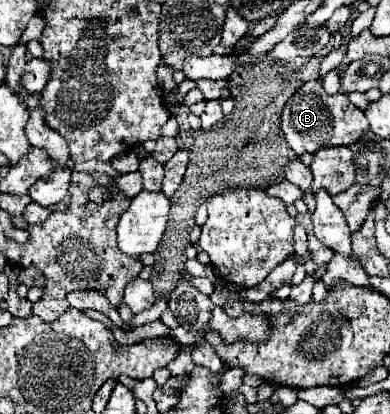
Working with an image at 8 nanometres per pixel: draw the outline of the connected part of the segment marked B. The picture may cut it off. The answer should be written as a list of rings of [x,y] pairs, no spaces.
[[[320,80],[304,82],[292,98],[286,102],[280,118],[280,130],[288,142],[288,146],[302,156],[304,152],[314,154],[324,146],[350,146],[354,144],[364,130],[368,130],[368,120],[360,108],[356,108],[346,94],[338,92],[328,96],[322,88]]]

